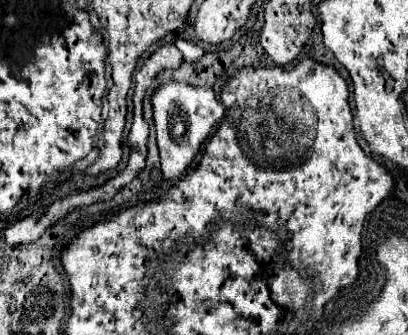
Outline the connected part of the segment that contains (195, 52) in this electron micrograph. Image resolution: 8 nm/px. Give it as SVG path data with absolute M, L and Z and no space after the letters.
M177 38L175 40L175 44L177 44L177 48L183 52L183 58L185 60L191 60L191 62L195 62L197 58L201 58L203 56L203 48L201 48L201 44L197 42L197 40L187 40L187 38Z

